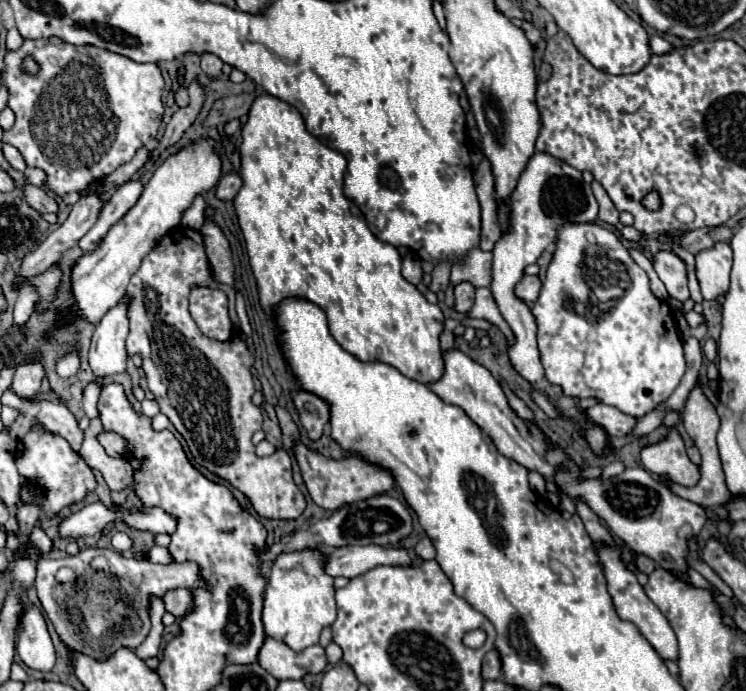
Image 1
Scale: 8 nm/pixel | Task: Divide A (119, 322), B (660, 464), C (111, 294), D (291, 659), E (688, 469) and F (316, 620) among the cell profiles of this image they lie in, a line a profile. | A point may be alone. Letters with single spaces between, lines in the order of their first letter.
A
B E
C
D
F

